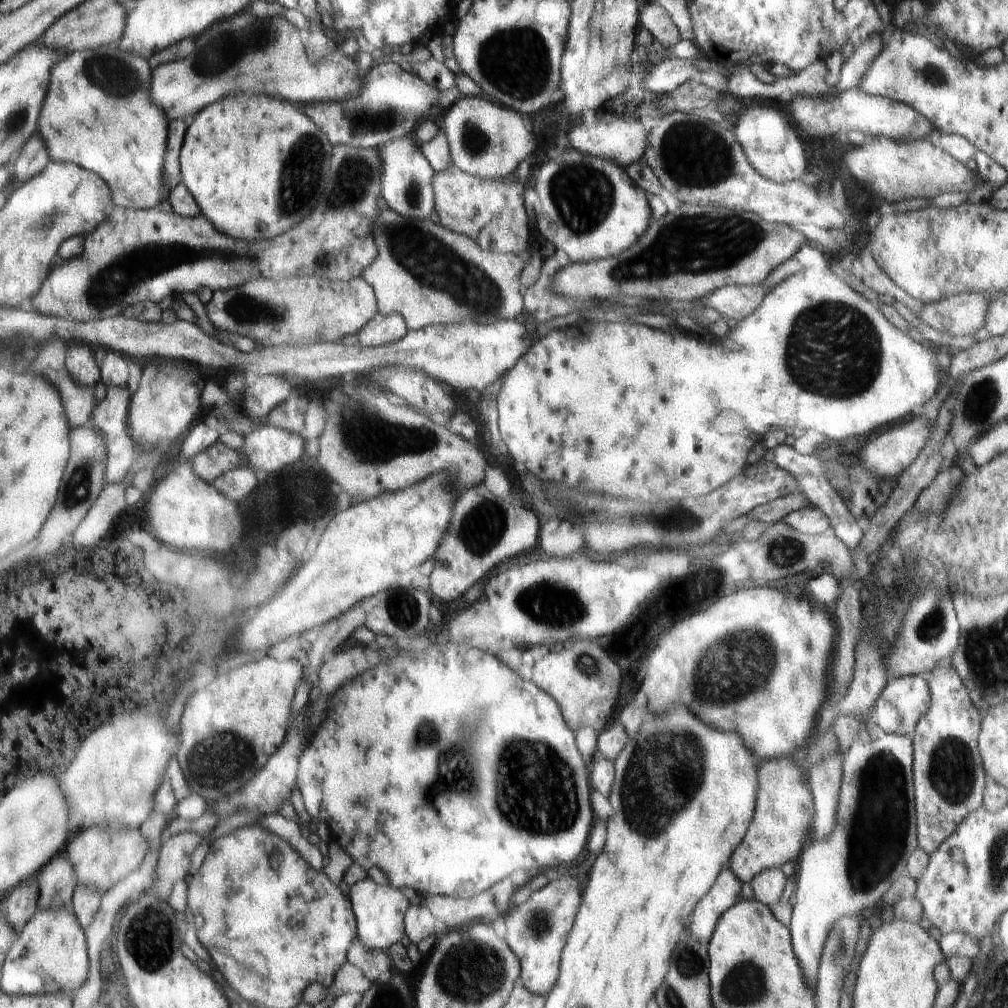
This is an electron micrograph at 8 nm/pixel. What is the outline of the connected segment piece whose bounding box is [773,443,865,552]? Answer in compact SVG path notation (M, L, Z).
M784 443L775 447L773 462L778 468L790 471L790 474L794 475L806 500L812 506L818 507L822 512L827 514L829 523L831 524L830 527L835 530L835 535L839 539L842 539L842 542L845 542L850 552L857 549L865 527L859 524L855 516L848 510L843 498L835 491L834 487L831 487L827 472L822 464L822 459L812 455L800 454L793 446Z

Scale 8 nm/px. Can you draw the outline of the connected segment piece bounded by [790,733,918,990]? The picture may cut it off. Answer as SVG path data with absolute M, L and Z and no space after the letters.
M880 733L879 737L869 743L862 743L860 740L852 742L852 746L848 748L848 752L843 757L843 774L842 781L840 782L840 794L838 794L838 812L836 812L836 828L834 834L830 838L815 839L806 846L805 853L801 855L801 862L798 862L798 870L796 871L796 902L792 908L792 918L790 918L790 931L793 932L794 951L798 959L801 960L801 966L805 972L806 979L809 980L810 986L816 989L818 984L818 966L820 966L820 956L826 944L831 927L842 918L842 916L862 916L866 906L876 904L888 892L899 878L907 874L906 860L912 854L912 850L918 846L916 844L916 814L914 814L914 786L913 786L913 742L906 735L896 735Z

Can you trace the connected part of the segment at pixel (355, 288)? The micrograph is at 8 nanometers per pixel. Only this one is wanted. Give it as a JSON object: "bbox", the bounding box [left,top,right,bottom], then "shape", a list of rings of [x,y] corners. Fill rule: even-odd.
{"bbox":[207,275,376,348],"shape":[[[316,275],[288,280],[258,276],[238,289],[216,291],[207,308],[218,329],[237,332],[266,348],[314,344],[316,340],[338,343],[360,332],[370,318],[376,317],[373,288],[361,277],[351,281],[329,281]]]}

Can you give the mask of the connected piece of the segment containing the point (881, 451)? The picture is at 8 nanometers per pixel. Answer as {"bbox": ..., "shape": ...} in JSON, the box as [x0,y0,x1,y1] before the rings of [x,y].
{"bbox":[862,418,930,480],"shape":[[[916,418],[896,428],[883,428],[876,435],[866,437],[870,444],[862,450],[862,464],[880,478],[894,480],[918,458],[930,439],[930,424],[926,418]]]}

